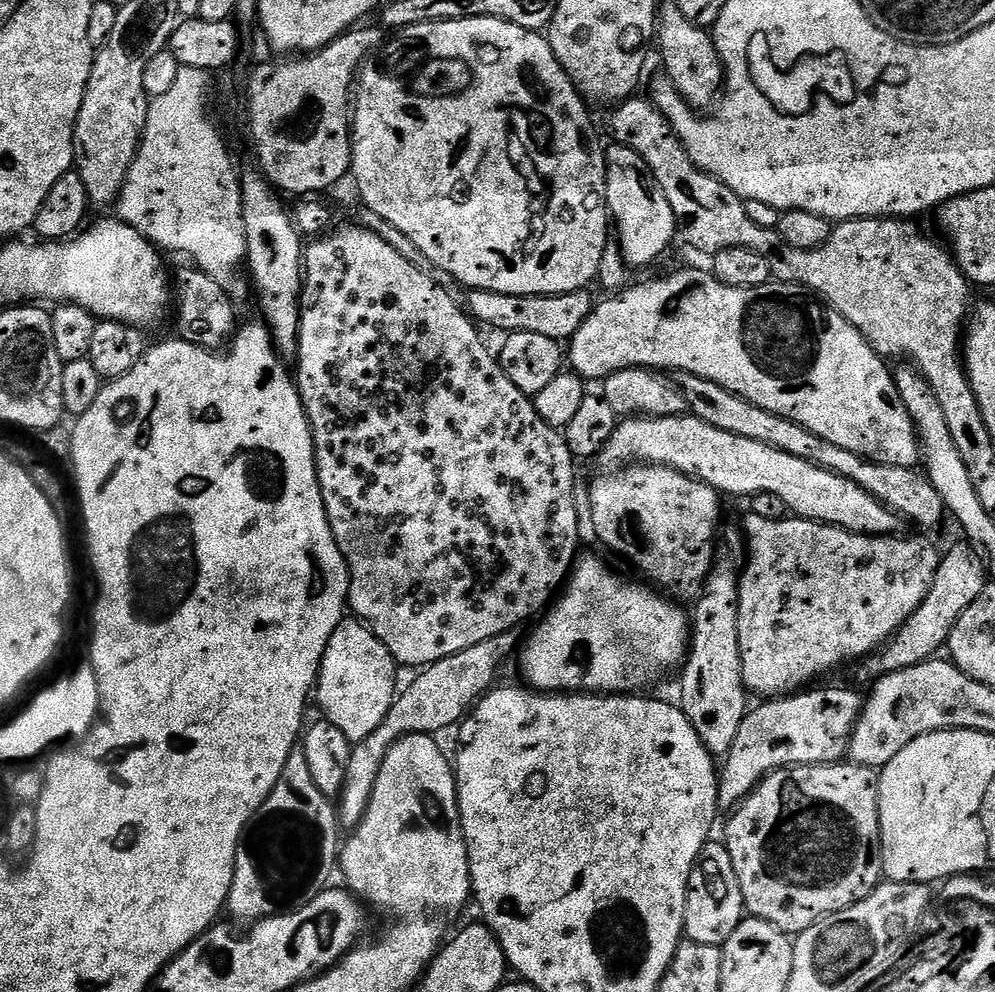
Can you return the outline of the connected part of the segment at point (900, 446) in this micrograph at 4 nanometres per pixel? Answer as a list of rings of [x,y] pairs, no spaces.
[[[684,268],[681,272],[676,272],[673,276],[664,276],[661,280],[648,280],[645,284],[633,283],[625,286],[612,296],[609,300],[604,300],[595,305],[592,313],[578,326],[578,330],[573,334],[571,340],[566,344],[566,360],[571,371],[575,372],[581,380],[591,382],[603,382],[614,372],[625,372],[627,368],[646,368],[649,370],[664,370],[660,368],[672,368],[673,373],[689,372],[698,378],[706,378],[710,382],[718,382],[726,390],[746,398],[754,406],[762,410],[770,410],[770,414],[778,414],[782,418],[790,418],[790,422],[798,422],[806,430],[810,430],[818,438],[826,442],[834,442],[834,446],[842,446],[842,450],[850,450],[854,454],[863,456],[865,460],[873,460],[876,464],[893,464],[894,466],[913,467],[921,459],[920,442],[916,434],[916,428],[912,425],[910,414],[898,398],[898,390],[893,373],[888,372],[885,357],[879,356],[872,349],[870,342],[862,338],[862,334],[853,324],[846,322],[842,314],[838,314],[827,304],[821,302],[807,288],[802,288],[798,284],[782,284],[779,282],[769,282],[757,288],[728,288],[722,282],[718,282],[711,271],[700,268]]]

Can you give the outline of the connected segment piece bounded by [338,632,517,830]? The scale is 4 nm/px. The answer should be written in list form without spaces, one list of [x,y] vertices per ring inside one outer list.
[[[503,632],[502,635],[490,638],[486,642],[478,642],[478,646],[470,646],[470,650],[450,654],[450,658],[442,658],[413,675],[416,677],[409,682],[405,692],[403,689],[397,695],[386,718],[382,718],[378,730],[374,730],[370,738],[355,741],[350,754],[350,766],[346,766],[344,788],[338,797],[338,817],[341,829],[351,830],[362,822],[382,762],[398,740],[403,736],[414,734],[436,736],[447,728],[455,729],[463,721],[469,709],[497,683],[496,671],[499,670],[500,663],[511,654],[512,647],[514,647],[513,652],[517,647],[514,637],[512,632]]]

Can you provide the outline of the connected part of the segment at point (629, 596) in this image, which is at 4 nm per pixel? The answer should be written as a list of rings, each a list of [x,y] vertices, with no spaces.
[[[581,555],[579,559],[576,560],[573,569],[566,580],[566,587],[563,589],[563,592],[565,591],[564,597],[562,597],[560,601],[557,599],[555,603],[547,609],[547,612],[549,611],[548,617],[546,617],[545,620],[529,634],[528,641],[524,644],[524,649],[522,649],[523,644],[519,649],[519,652],[521,651],[520,672],[524,675],[525,680],[523,683],[525,685],[533,684],[533,686],[528,686],[539,690],[544,694],[576,694],[579,693],[581,689],[588,694],[636,694],[641,690],[644,690],[644,687],[646,687],[647,684],[654,683],[656,675],[658,675],[659,672],[664,672],[667,668],[679,669],[681,665],[683,665],[690,647],[689,613],[687,611],[684,613],[683,610],[680,609],[683,607],[681,607],[675,599],[669,598],[667,595],[653,590],[647,583],[639,583],[640,584],[627,584],[622,577],[615,576],[615,574],[612,573],[598,557]]]

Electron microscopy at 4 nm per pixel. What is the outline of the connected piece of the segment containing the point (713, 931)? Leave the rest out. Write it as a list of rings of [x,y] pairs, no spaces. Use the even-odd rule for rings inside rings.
[[[727,843],[705,844],[690,874],[684,911],[684,936],[699,944],[723,946],[745,916],[742,886],[738,886],[738,874],[734,874],[734,862],[730,862]]]

